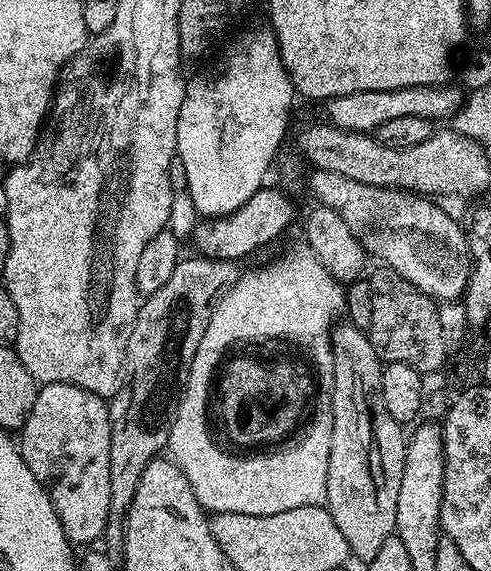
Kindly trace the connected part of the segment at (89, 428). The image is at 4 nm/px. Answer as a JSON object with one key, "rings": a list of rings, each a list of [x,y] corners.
{"rings":[[[41,385],[20,436],[24,462],[28,462],[28,470],[45,486],[71,545],[101,541],[112,502],[112,482],[108,478],[109,403],[80,386]]]}

